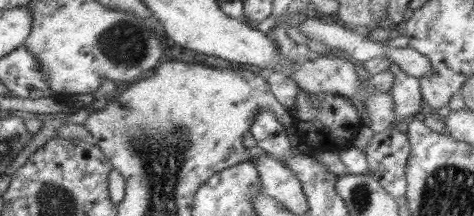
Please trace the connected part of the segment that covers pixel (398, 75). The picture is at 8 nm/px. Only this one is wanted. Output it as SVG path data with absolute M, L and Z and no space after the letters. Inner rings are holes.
M396 63L391 64L388 69L395 76L395 83L391 89L395 101L395 114L401 118L413 116L421 109L421 101L424 100L420 78L409 75Z

